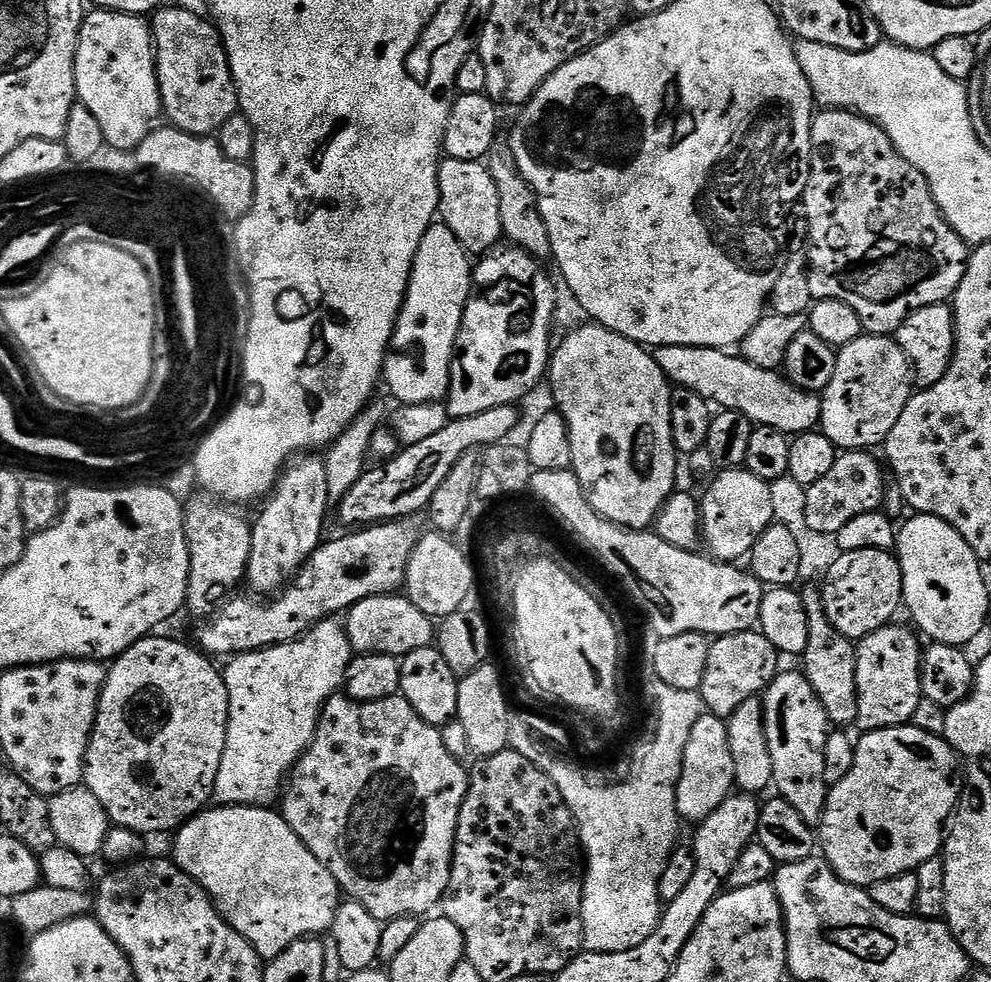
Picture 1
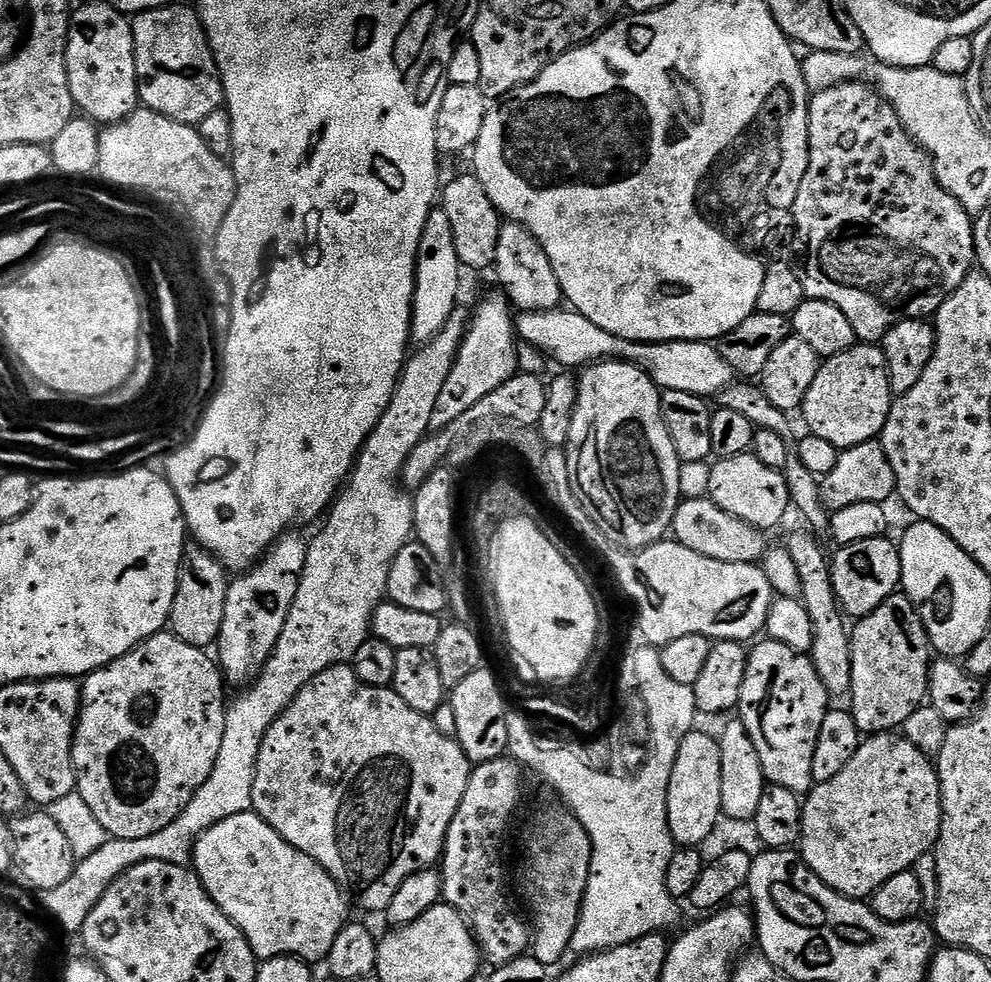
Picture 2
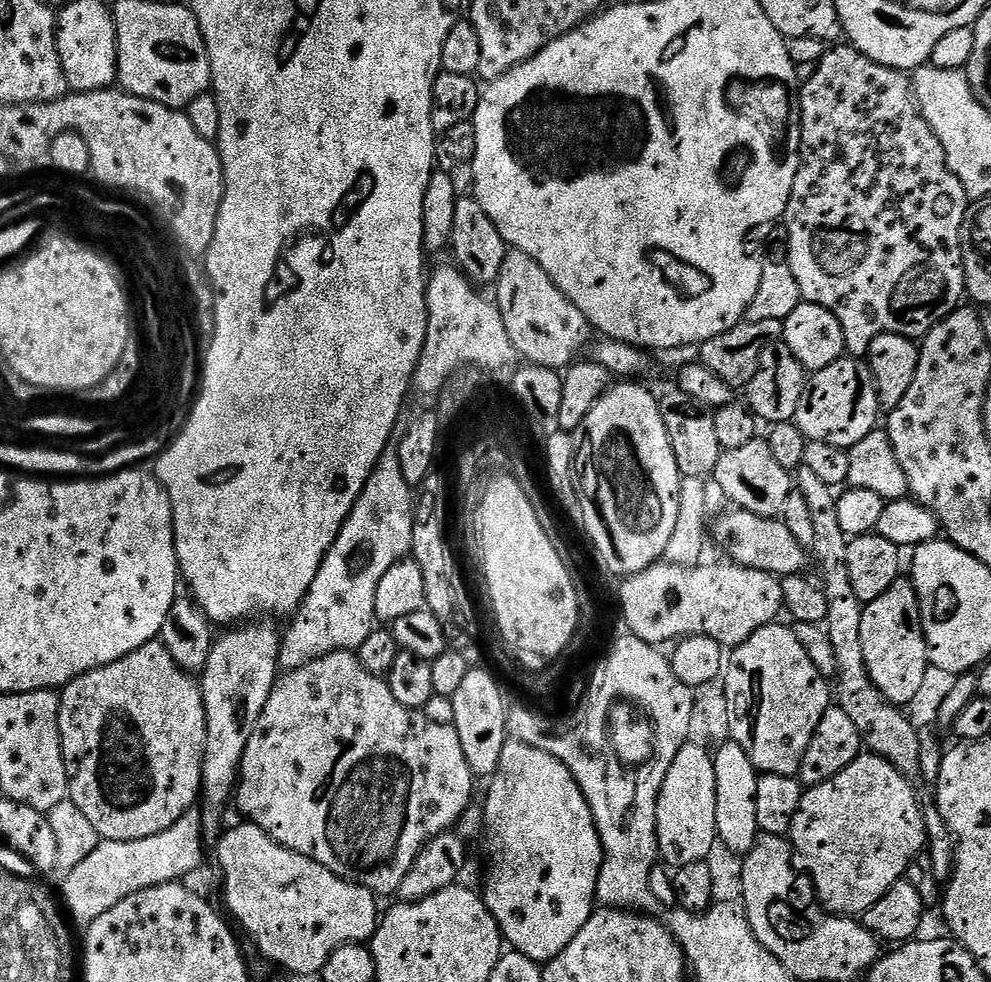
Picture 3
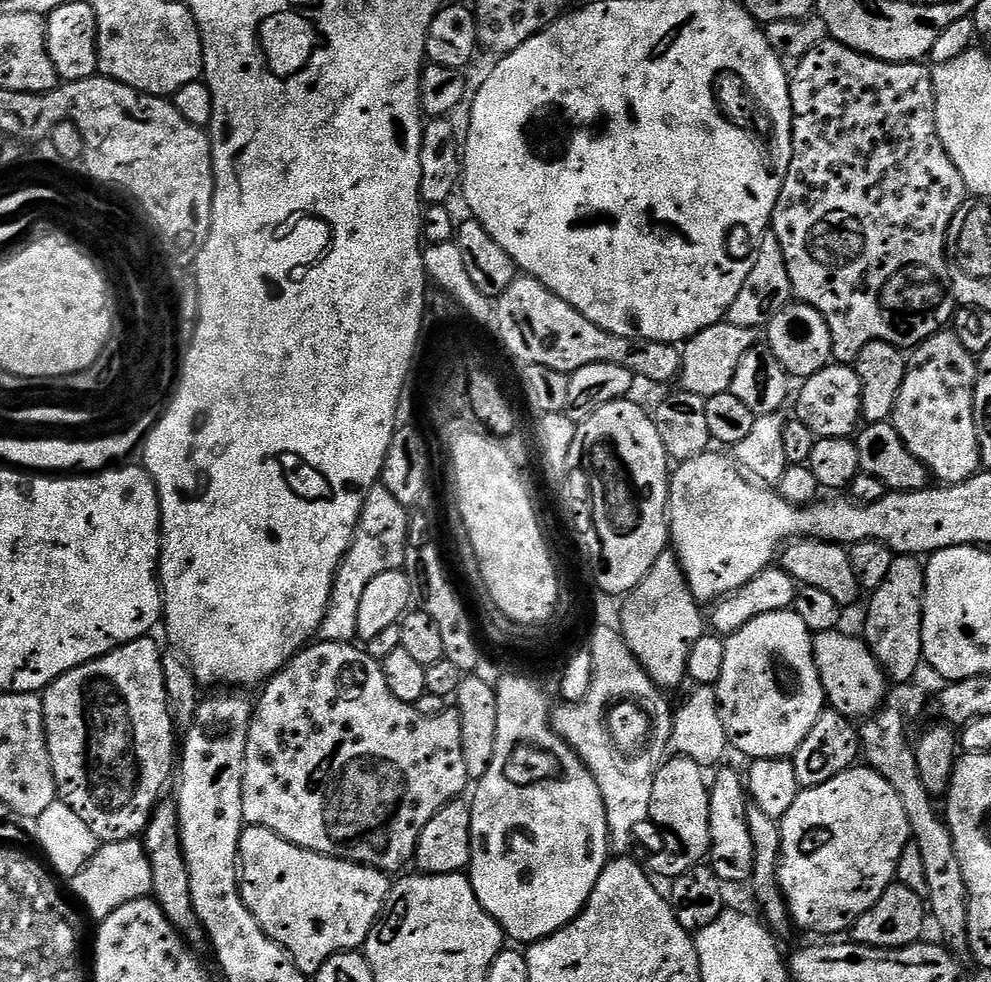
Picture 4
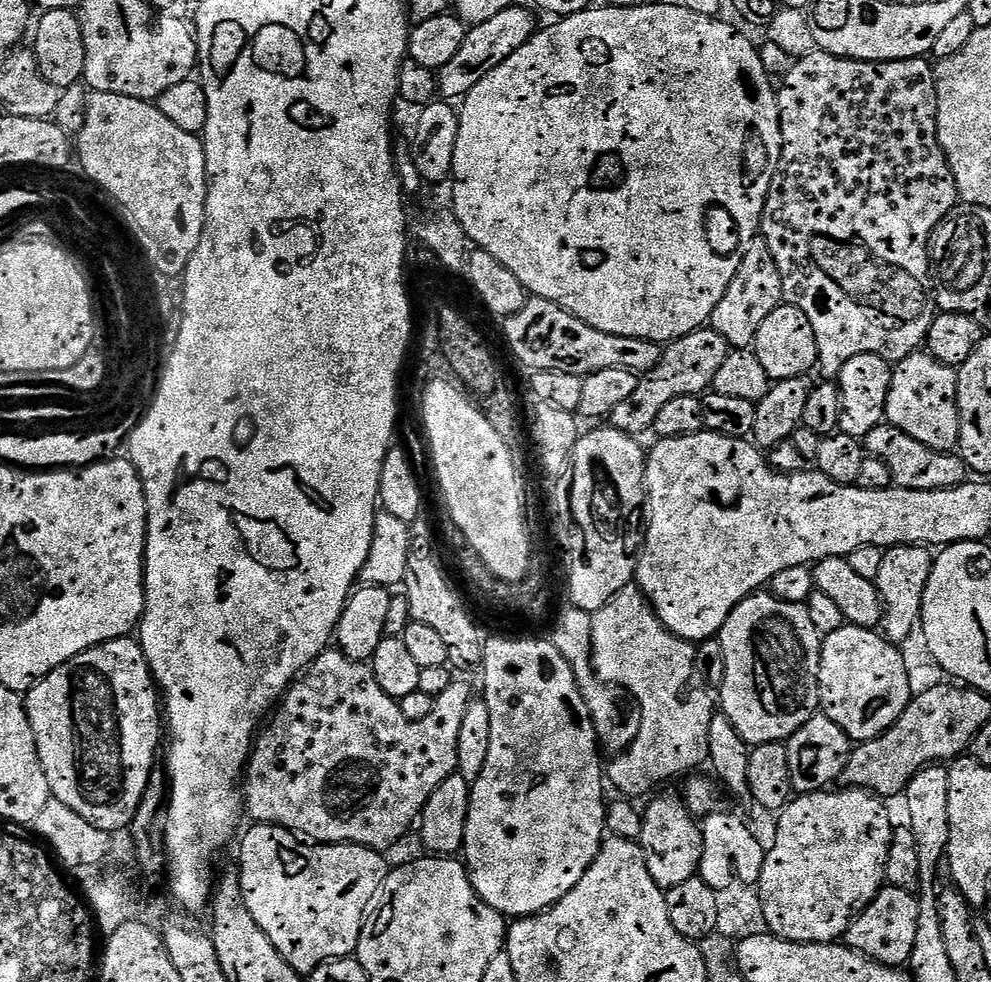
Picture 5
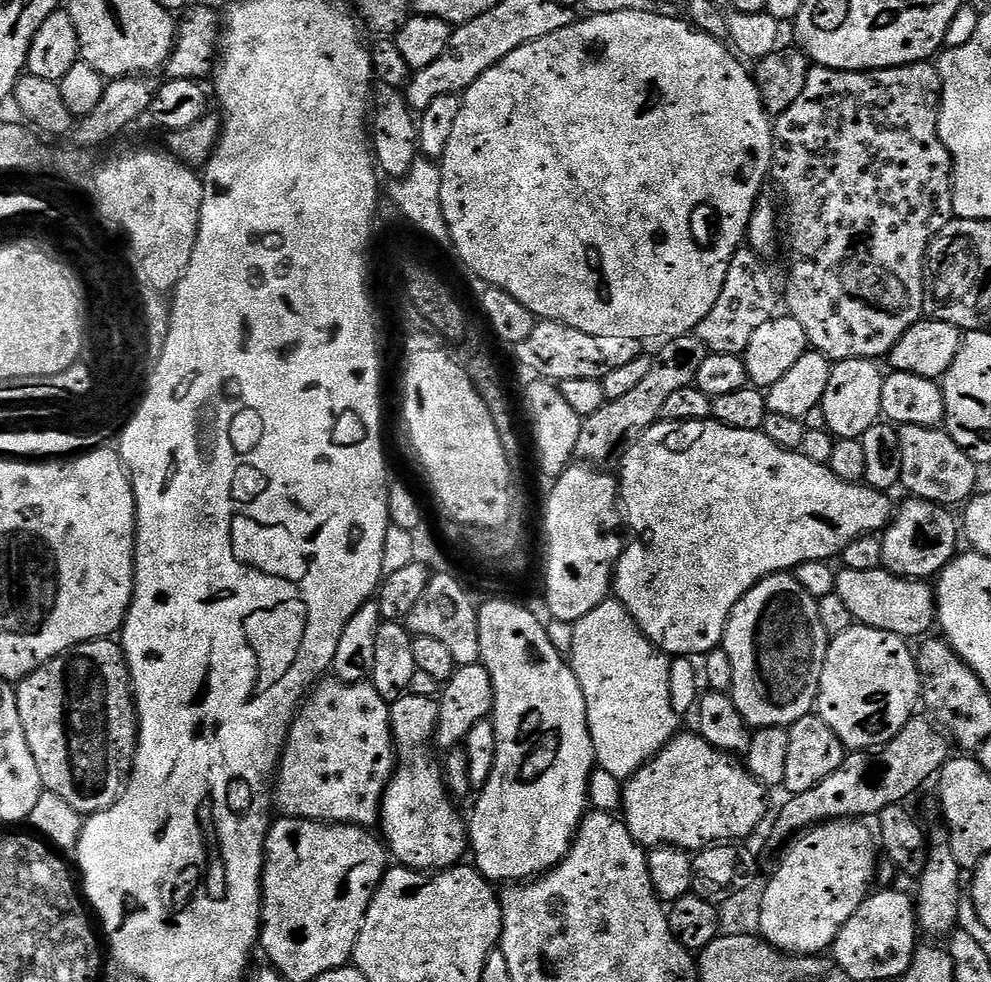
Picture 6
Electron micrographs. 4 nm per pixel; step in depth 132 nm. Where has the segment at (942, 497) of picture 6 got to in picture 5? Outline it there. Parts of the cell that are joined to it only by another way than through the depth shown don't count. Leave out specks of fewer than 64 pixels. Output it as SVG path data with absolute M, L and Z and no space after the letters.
M887 422L870 430L862 443L869 457L884 461L888 465L895 487L910 490L938 490L939 488L957 488L965 483L966 465L959 455L935 452L922 442L907 436L902 430Z

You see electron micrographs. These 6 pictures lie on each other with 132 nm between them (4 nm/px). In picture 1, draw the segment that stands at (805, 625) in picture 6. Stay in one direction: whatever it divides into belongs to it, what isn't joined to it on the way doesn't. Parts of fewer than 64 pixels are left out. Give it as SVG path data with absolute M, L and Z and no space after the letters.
M781 671L762 692L764 733L770 746L772 782L779 799L790 802L808 825L819 825L828 801L829 785L822 779L824 751L830 725L822 704L814 694L803 671Z

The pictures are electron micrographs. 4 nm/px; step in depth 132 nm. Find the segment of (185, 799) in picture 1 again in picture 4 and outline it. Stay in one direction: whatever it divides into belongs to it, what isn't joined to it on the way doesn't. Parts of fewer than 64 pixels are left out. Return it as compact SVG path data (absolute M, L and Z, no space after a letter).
M152 638L123 644L121 648L115 648L114 651L107 652L106 655L86 662L59 676L53 684L44 689L42 699L44 701L44 729L50 754L50 766L54 770L54 782L59 799L66 806L70 806L70 810L74 810L74 814L78 814L78 818L82 818L82 822L86 822L86 826L90 826L90 830L94 830L97 841L113 844L119 840L137 839L148 825L153 808L161 803L162 797L165 795L163 792L167 790L168 783L171 780L173 783L174 773L178 768L178 729L172 719L172 708L168 705L162 648L159 648Z

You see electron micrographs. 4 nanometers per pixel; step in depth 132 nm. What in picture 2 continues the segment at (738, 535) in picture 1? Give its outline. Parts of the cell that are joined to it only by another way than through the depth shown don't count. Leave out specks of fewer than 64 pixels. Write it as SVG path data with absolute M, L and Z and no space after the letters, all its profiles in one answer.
M743 452L734 458L716 460L710 470L708 496L719 508L726 510L726 514L761 530L776 527L779 529L792 502L783 471L766 466L752 452Z

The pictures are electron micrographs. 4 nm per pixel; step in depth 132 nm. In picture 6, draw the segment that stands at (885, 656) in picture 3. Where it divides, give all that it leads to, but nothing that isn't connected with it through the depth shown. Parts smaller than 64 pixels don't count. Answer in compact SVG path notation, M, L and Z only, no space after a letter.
M905 499L905 504L895 509L887 528L882 533L881 565L885 572L901 576L905 580L927 581L944 571L957 555L958 520L947 507L931 504L929 500Z

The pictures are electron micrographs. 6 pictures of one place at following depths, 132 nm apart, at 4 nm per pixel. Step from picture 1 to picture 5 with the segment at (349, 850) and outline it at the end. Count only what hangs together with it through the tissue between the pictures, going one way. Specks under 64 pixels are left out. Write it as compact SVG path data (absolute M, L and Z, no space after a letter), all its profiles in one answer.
M325 650L308 665L306 671L284 693L282 706L275 709L271 717L272 725L257 735L252 745L252 755L246 769L246 779L243 781L244 806L247 815L258 824L276 824L280 828L289 828L312 842L322 844L361 844L367 848L385 850L391 844L396 844L408 832L408 827L417 823L420 811L426 806L430 794L446 782L456 772L458 766L458 734L462 731L462 717L466 714L466 706L474 698L474 692L468 684L454 682L446 686L440 696L435 697L432 712L421 720L411 720L402 714L400 705L390 694L378 686L378 678L374 678L372 665L368 662L352 660L339 650Z

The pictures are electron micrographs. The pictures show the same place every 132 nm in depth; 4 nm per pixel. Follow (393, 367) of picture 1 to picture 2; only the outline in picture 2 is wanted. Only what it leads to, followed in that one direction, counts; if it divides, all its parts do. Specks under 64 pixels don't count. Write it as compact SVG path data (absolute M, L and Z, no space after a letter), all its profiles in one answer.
M433 207L422 230L422 242L416 255L416 293L412 299L412 335L417 345L423 346L435 338L446 322L457 311L456 299L460 296L460 272L462 265L458 250L454 250L454 230L450 230L450 218L443 207Z

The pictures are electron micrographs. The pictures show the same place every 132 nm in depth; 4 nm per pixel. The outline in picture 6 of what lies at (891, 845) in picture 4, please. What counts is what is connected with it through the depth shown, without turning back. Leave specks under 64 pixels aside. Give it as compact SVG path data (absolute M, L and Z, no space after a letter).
M845 818L842 820L833 820L823 824L817 824L816 827L807 829L803 834L797 835L795 839L787 845L788 853L780 860L780 869L768 880L768 885L763 885L763 896L761 898L761 924L759 935L768 943L776 947L779 952L787 952L793 956L814 956L824 954L831 949L832 943L838 938L842 926L850 922L850 918L862 906L862 902L867 900L870 895L868 883L876 876L876 852L878 856L878 844L874 839L874 832L867 828L867 823L861 822L856 818Z

